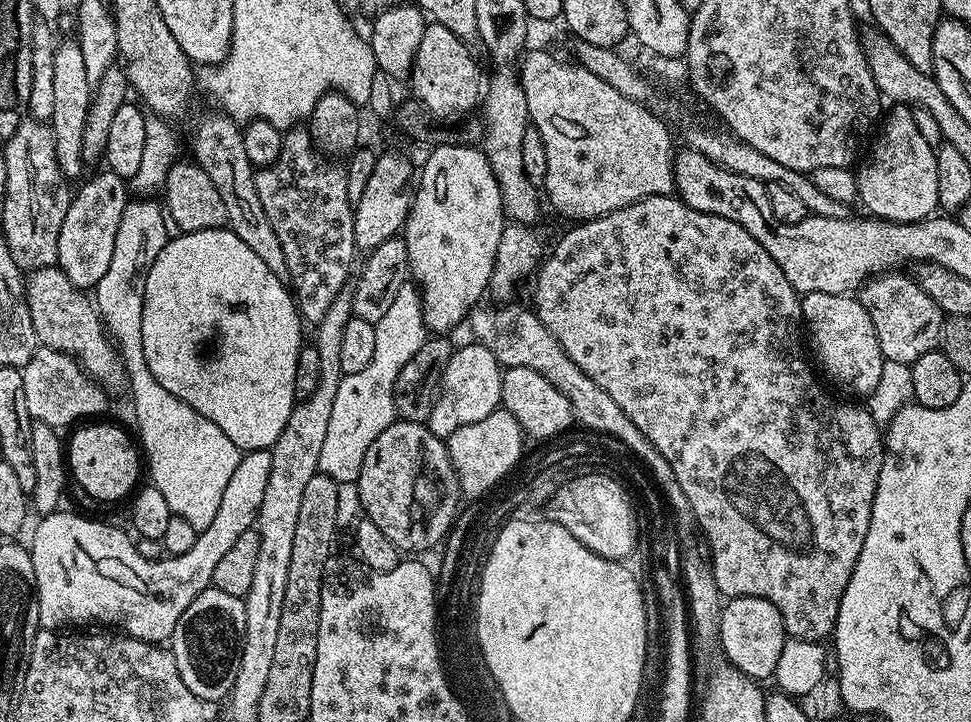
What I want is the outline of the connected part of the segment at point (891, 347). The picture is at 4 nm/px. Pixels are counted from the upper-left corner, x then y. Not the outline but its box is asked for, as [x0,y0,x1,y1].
[858,270,945,365]

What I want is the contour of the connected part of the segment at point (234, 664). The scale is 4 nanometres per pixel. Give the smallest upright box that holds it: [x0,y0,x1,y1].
[170,587,246,702]

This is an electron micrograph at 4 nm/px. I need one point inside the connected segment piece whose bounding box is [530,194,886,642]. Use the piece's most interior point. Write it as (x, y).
(681, 317)

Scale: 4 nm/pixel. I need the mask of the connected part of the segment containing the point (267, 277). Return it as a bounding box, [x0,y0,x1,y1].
[142,226,306,452]

